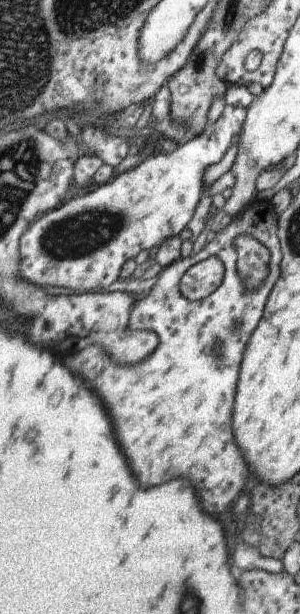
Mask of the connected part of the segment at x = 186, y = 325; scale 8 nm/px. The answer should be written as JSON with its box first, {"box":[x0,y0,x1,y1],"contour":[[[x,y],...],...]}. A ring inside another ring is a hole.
{"box":[67,200,283,517],"contour":[[[255,200],[245,211],[233,217],[230,225],[221,230],[199,253],[186,258],[180,257],[160,271],[159,279],[149,295],[137,298],[129,317],[129,329],[155,331],[159,337],[157,349],[143,363],[131,367],[117,365],[101,345],[89,345],[82,348],[83,351],[79,349],[79,353],[67,357],[67,365],[75,367],[75,371],[79,371],[79,375],[87,383],[91,383],[91,387],[95,387],[95,393],[103,399],[103,403],[109,403],[111,417],[115,419],[115,431],[119,431],[119,443],[123,443],[123,451],[131,463],[131,469],[137,471],[139,483],[147,487],[173,479],[175,475],[187,475],[187,481],[193,485],[201,509],[213,517],[217,517],[234,503],[239,491],[245,487],[250,473],[239,446],[235,443],[231,419],[243,353],[251,339],[251,333],[263,317],[269,294],[279,279],[283,251],[280,247],[277,219],[278,215],[269,200]],[[245,234],[257,239],[271,253],[267,279],[257,289],[247,289],[236,270],[235,237],[245,237]],[[208,257],[218,257],[222,261],[222,282],[205,299],[191,301],[181,294],[181,277],[190,267]]]}

